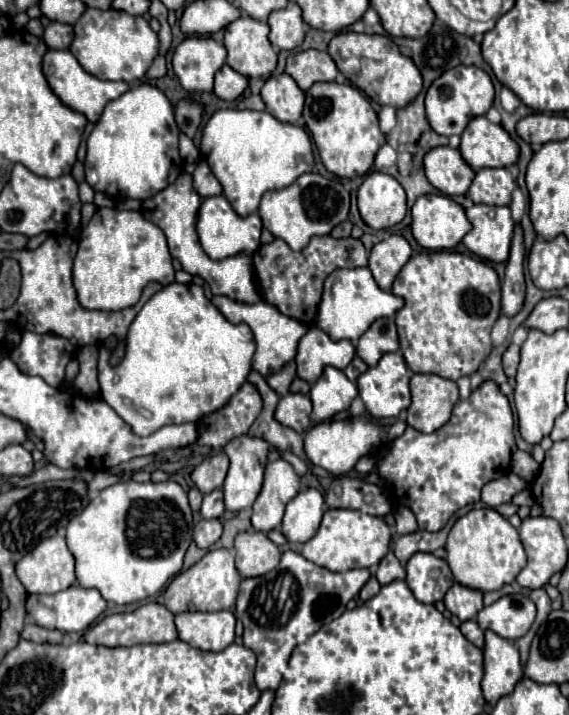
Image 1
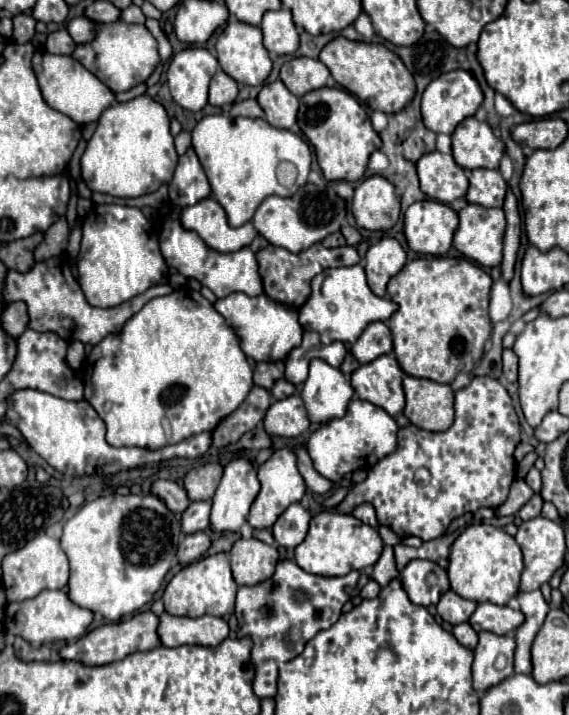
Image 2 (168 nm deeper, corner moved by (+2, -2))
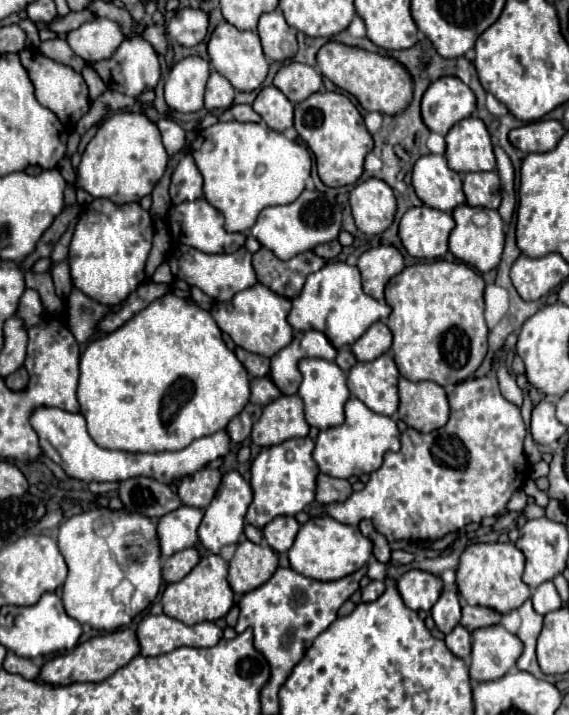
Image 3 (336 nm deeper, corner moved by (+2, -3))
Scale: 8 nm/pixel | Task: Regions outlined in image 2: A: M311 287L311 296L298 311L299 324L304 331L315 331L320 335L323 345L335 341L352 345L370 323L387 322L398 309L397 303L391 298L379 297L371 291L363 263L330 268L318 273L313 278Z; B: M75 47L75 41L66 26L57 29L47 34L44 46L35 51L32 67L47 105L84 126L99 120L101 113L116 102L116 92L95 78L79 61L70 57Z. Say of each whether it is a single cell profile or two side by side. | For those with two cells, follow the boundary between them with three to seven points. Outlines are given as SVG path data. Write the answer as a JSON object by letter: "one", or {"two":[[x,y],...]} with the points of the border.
{"A":"one","B":{"two":[[42,47],[50,52],[67,54],[69,56]]}}

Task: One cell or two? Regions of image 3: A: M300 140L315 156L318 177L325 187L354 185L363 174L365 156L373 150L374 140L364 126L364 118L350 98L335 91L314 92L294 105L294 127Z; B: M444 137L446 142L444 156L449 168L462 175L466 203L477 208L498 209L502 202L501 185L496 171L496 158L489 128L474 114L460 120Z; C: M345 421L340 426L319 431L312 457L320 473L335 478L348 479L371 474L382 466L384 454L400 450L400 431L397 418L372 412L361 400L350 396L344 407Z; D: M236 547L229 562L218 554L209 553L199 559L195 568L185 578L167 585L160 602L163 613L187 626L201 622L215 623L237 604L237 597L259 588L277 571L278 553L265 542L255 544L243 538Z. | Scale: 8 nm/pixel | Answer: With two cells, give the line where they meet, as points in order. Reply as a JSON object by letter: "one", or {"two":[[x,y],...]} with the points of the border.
{"A":"one","B":{"two":[[495,170],[468,171],[462,175]]},"C":"one","D":{"two":[[228,562],[226,579],[231,590],[237,596]]}}

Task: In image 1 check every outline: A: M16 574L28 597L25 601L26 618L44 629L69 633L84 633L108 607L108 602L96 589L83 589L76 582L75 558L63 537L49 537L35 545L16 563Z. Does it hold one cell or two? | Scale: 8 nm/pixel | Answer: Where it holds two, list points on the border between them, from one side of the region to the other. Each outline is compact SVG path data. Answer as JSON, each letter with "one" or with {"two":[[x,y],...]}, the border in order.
{"A":{"two":[[76,583],[57,592],[28,594]]}}

